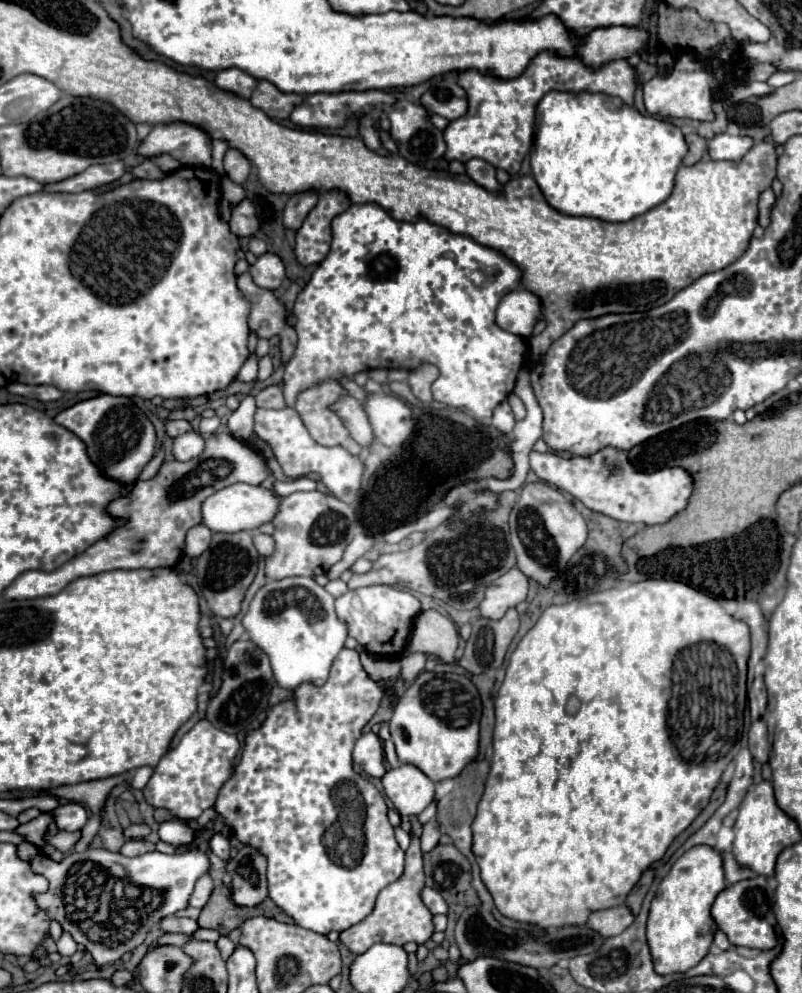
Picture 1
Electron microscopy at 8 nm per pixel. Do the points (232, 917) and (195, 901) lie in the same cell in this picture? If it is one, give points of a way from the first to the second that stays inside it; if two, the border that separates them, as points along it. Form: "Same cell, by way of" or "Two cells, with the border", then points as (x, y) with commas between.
Two cells, with the border (202, 909), (202, 907), (205, 907), (206, 903), (209, 902), (210, 895), (212, 894), (212, 891), (215, 889), (215, 886), (217, 884)

